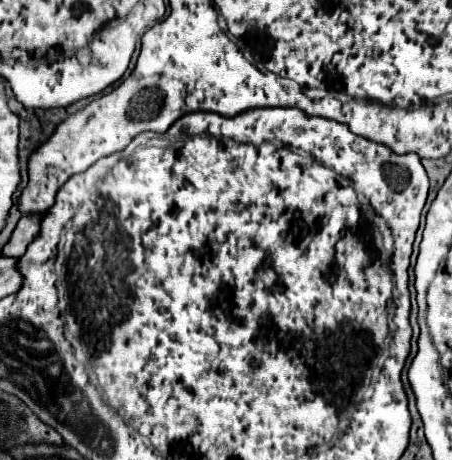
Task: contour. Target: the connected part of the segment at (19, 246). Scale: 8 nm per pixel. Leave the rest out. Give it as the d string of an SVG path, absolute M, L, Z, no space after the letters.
M31 215L31 217L21 217L15 231L11 233L9 243L3 247L1 255L3 257L21 257L27 251L27 245L37 237L39 233L39 223L43 215Z

